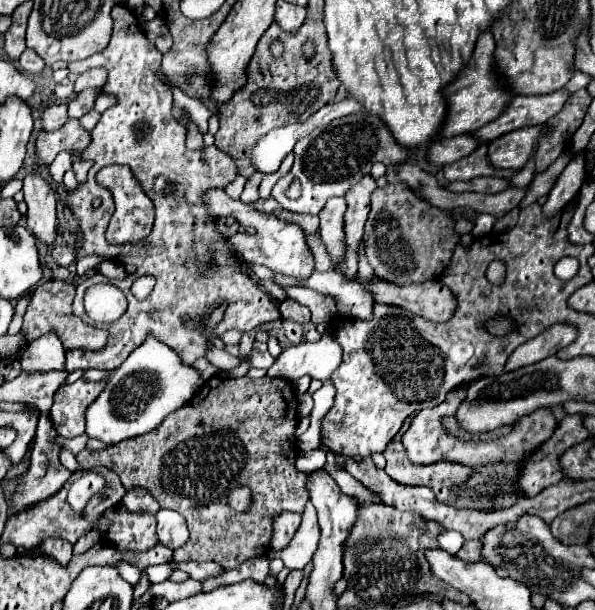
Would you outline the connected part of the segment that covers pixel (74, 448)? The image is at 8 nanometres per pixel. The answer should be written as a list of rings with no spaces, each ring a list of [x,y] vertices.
[[[86,433],[79,435],[74,439],[64,439],[62,436],[57,435],[54,442],[66,447],[74,455],[77,455],[80,451],[86,448],[88,439],[89,437],[86,435]]]

